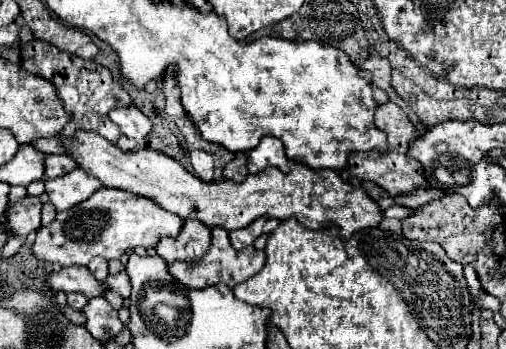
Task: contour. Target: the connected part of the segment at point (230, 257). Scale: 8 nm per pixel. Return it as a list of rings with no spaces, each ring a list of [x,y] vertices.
[[[213,228],[213,236],[211,236],[211,246],[209,246],[209,252],[205,252],[199,260],[193,260],[193,262],[173,262],[169,264],[169,272],[183,284],[183,286],[189,286],[189,288],[205,288],[205,286],[211,286],[211,284],[227,284],[229,288],[237,286],[239,282],[245,282],[247,278],[255,276],[265,264],[265,252],[263,250],[255,250],[253,246],[251,248],[243,248],[241,252],[235,250],[231,244],[229,244],[229,236],[227,236],[227,230],[223,228]]]

